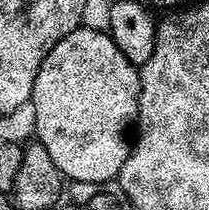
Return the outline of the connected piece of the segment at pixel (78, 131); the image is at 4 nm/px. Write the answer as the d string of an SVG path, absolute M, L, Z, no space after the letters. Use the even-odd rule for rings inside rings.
M88 27L75 28L46 54L34 79L30 109L36 119L35 139L44 147L46 154L50 154L61 177L68 182L77 180L104 186L107 180L115 181L119 177L128 157L130 129L140 111L140 69L128 61L122 50L118 50L107 31L100 29L99 32Z

